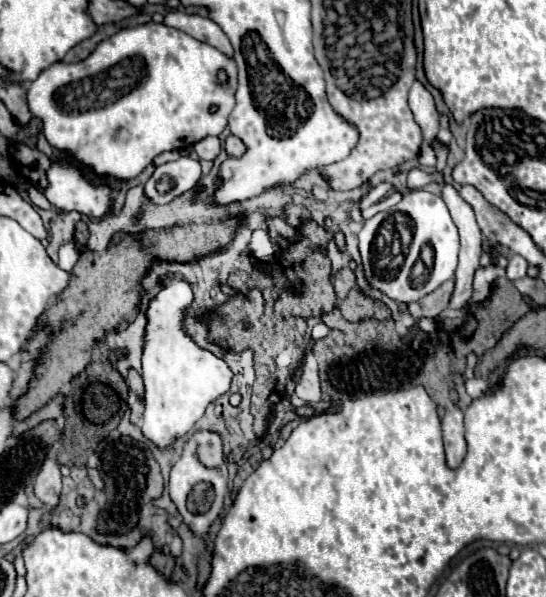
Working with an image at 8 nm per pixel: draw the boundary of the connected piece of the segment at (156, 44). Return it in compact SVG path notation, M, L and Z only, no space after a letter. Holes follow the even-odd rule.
M146 23L146 25L138 25L138 27L132 27L132 29L118 31L110 39L102 41L96 47L96 51L88 59L84 59L80 63L62 63L62 61L58 61L54 65L50 65L46 71L42 71L42 75L36 81L30 83L30 87L28 87L28 103L30 103L32 115L36 115L36 117L40 117L44 121L44 135L46 135L46 139L48 139L48 143L52 147L56 147L58 151L69 155L72 160L90 167L100 177L106 177L106 179L132 179L146 165L150 165L156 155L160 155L164 151L192 147L196 141L200 141L204 137L210 137L210 135L218 137L226 129L228 115L234 109L234 91L236 91L236 63L234 63L234 59L226 59L226 55L222 55L218 49L210 47L208 43L196 41L194 37L186 35L184 31L178 31L178 29L172 29L172 27L166 27L166 25L158 25L158 23ZM138 57L144 61L144 67L138 67ZM220 71L224 71L228 75L226 83L218 81Z

